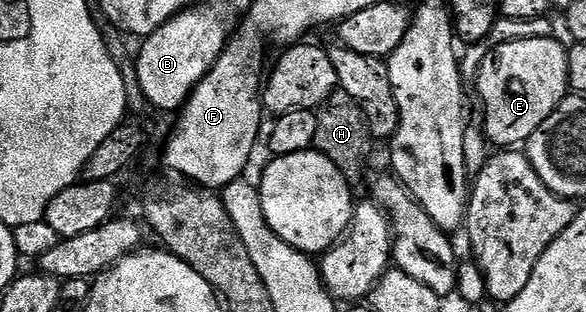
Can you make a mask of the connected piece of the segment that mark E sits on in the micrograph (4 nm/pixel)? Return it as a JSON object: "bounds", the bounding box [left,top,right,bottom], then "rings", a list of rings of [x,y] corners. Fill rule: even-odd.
{"bounds":[476,37,570,149],"rings":[[[558,37],[540,38],[540,39],[518,39],[512,40],[510,43],[500,45],[493,54],[484,57],[483,63],[479,65],[478,75],[476,78],[476,86],[478,85],[478,95],[482,98],[482,106],[480,111],[484,116],[484,128],[486,127],[486,135],[495,143],[498,149],[514,149],[519,145],[525,144],[526,140],[532,137],[532,133],[536,133],[536,129],[540,129],[540,125],[544,125],[544,121],[548,121],[548,117],[560,105],[560,101],[566,98],[570,91],[570,78],[568,77],[568,47],[562,44]]]}

